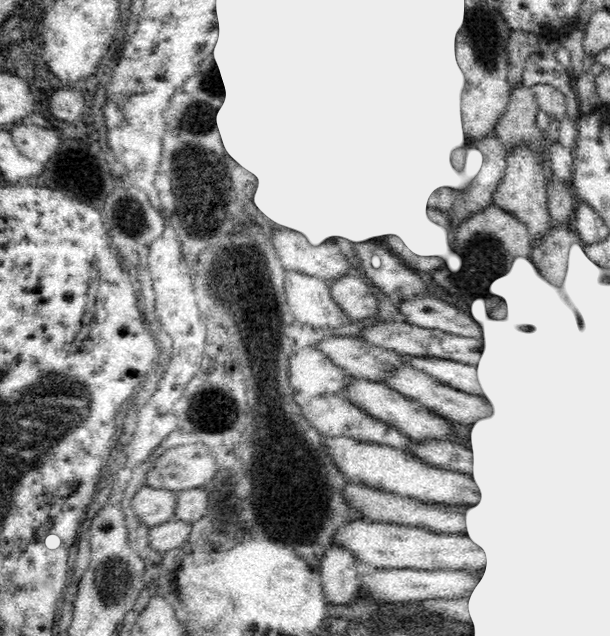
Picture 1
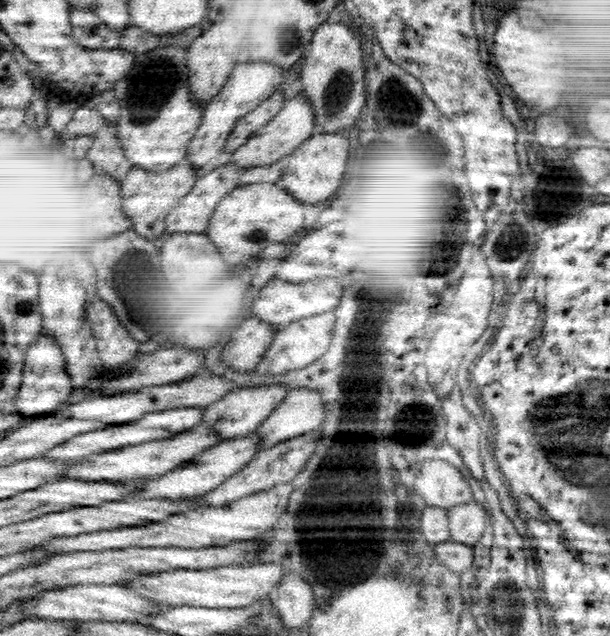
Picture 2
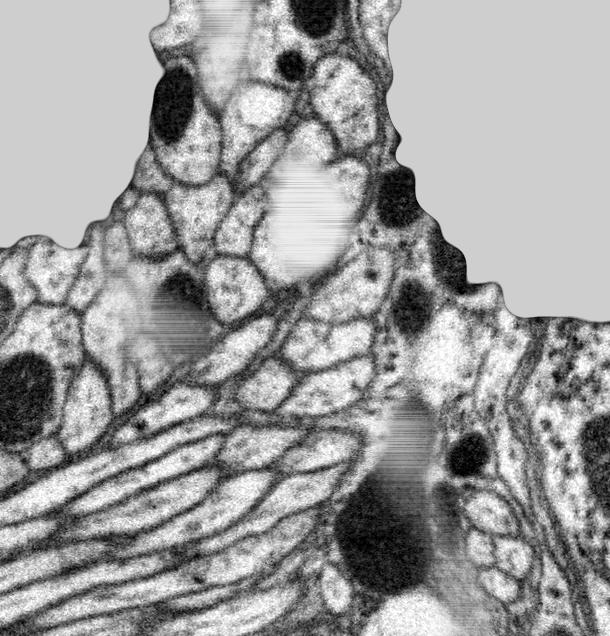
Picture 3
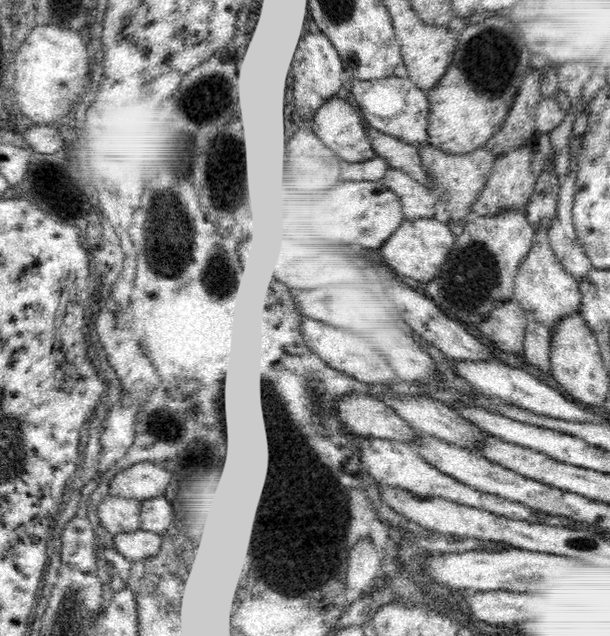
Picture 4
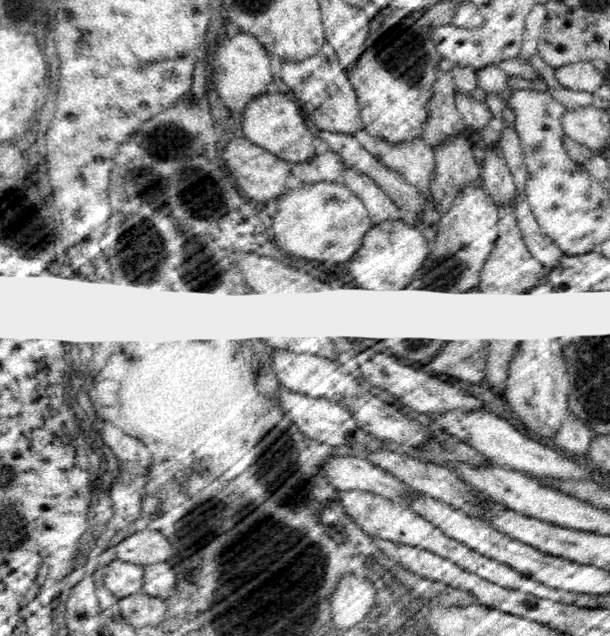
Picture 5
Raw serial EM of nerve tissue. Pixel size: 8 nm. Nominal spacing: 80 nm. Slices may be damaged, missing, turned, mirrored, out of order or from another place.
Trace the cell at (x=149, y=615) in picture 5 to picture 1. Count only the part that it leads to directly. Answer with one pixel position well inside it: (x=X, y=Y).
(x=169, y=536)

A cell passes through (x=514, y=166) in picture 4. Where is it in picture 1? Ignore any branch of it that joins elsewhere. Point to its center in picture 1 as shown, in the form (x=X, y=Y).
(x=525, y=195)

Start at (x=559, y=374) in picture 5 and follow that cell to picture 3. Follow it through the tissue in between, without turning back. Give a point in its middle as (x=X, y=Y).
(x=86, y=417)

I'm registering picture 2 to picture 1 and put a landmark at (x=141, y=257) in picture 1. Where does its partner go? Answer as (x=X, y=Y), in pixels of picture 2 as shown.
(x=500, y=282)

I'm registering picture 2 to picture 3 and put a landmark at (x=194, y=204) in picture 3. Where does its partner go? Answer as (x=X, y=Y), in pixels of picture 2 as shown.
(x=155, y=177)

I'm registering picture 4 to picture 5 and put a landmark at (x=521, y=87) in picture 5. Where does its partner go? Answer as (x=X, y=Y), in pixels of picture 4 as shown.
(x=602, y=84)

